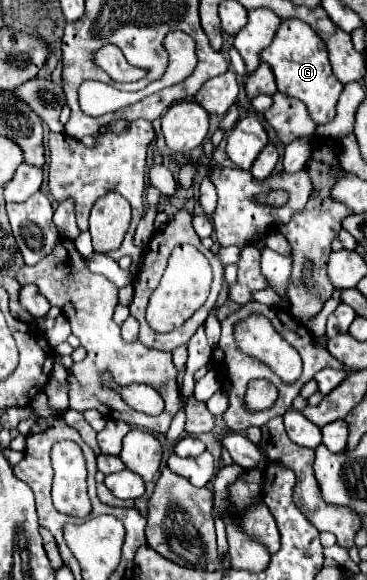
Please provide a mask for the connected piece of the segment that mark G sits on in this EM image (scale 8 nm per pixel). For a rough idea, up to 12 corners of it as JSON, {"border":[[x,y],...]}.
{"border":[[283,20],[261,60],[279,92],[305,102],[317,124],[335,118],[343,84],[325,42]]}

